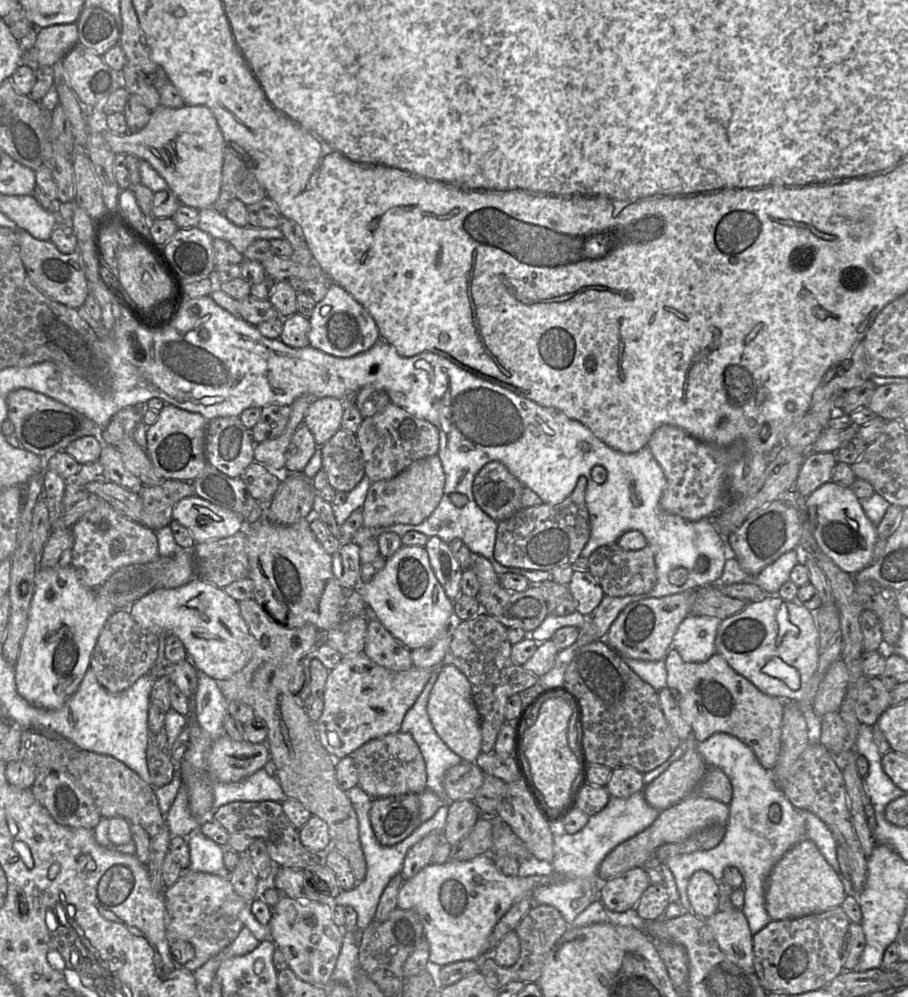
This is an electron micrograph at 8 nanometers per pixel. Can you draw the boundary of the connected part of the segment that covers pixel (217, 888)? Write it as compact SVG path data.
M185 871L178 881L164 890L166 940L176 968L194 972L227 948L244 925L240 913L249 905L238 896L228 879L201 872Z

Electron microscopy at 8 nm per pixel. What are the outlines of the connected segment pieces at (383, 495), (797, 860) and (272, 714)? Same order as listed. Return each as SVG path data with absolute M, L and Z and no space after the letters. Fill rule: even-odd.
M438 454L413 462L392 479L373 482L362 506L363 526L418 525L437 508L444 493L445 474Z
M806 837L788 850L770 872L765 885L765 908L773 921L794 919L841 906L846 896L840 876Z
M254 599L238 601L238 604L253 638L252 655L242 670L229 679L216 681L217 686L228 702L236 701L250 706L255 716L265 722L269 759L276 766L276 779L286 798L298 800L313 816L326 822L330 848L348 860L357 885L364 880L367 866L355 810L346 792L337 785L336 760L320 743L316 723L310 720L303 705L290 691L291 678L298 661L324 641L325 633L313 625L288 628L271 618Z

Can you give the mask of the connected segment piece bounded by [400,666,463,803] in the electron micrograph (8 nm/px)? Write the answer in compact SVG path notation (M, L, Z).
M440 666L434 669L421 694L419 695L413 706L405 714L400 731L410 734L419 747L419 750L425 762L427 774L427 790L435 793L444 801L444 803L450 803L443 786L443 778L448 769L462 763L463 760L459 755L454 753L437 735L427 713L429 695L435 682L437 681L439 670Z

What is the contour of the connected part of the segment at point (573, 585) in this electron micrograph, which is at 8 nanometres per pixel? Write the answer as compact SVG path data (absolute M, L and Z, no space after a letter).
M574 570L568 587L576 602L576 611L587 617L592 615L605 596L589 570Z

